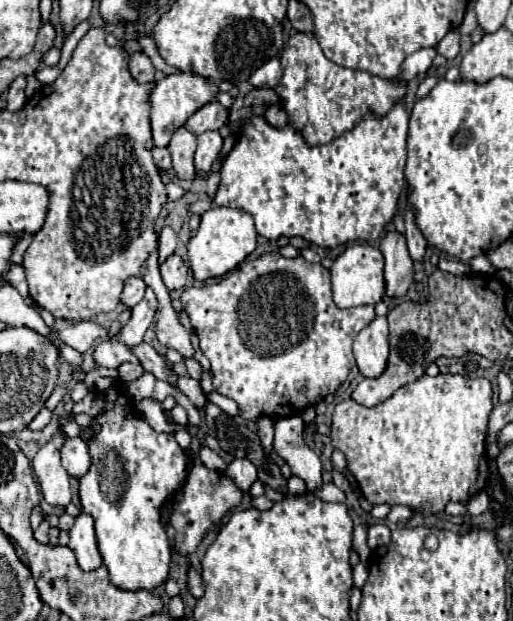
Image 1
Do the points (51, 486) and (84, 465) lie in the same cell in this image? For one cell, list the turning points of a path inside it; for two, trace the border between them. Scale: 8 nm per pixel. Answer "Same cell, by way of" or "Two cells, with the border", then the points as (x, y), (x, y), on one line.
Two cells, with the border (67, 438), (61, 450), (61, 464), (62, 467), (64, 467), (64, 469), (66, 470), (66, 473), (68, 473), (68, 475), (70, 476)

